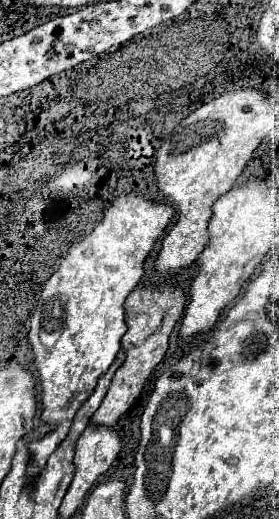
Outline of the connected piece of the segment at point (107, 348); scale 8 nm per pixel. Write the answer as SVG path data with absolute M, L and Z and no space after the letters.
M132 191L116 197L94 231L68 251L56 273L44 283L28 339L42 383L42 421L54 427L54 431L28 445L32 453L30 475L36 475L52 451L66 439L76 411L92 395L98 377L116 359L120 339L128 331L124 299L140 283L144 261L174 213L172 205L152 201L142 193Z

